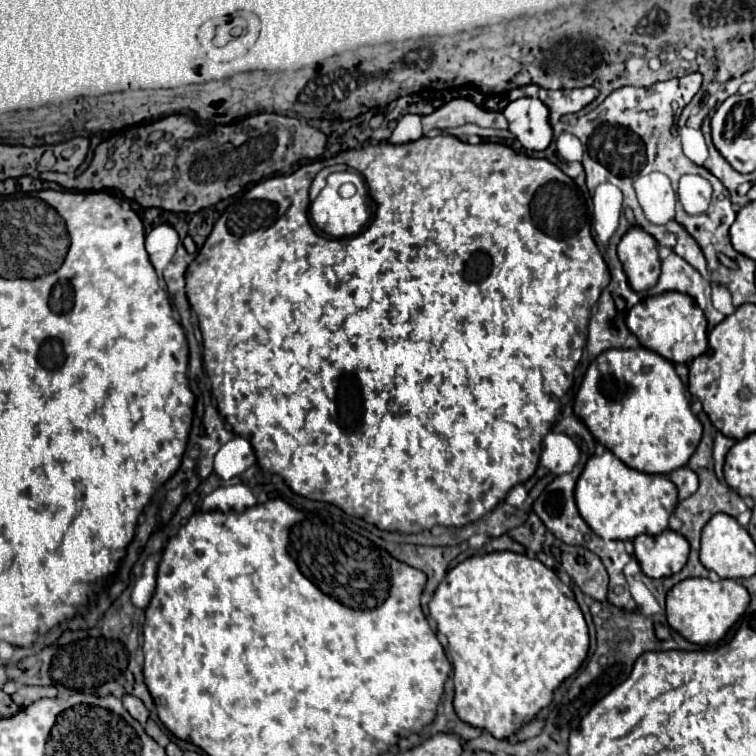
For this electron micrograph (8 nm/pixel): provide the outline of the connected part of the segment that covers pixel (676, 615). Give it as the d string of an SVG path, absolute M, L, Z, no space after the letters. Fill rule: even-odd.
M685 578L667 592L667 622L673 630L677 630L693 644L715 644L743 616L749 600L751 598L747 588L737 580L723 578L711 582L709 578Z

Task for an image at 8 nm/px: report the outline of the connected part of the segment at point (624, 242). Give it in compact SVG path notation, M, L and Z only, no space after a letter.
M631 226L617 246L619 260L635 292L645 292L659 280L661 260L657 246L657 240L641 226Z

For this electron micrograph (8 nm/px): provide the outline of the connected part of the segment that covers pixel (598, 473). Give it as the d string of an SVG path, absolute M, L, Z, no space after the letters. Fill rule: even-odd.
M605 450L601 456L591 456L585 462L585 468L575 486L575 502L577 502L581 518L589 524L589 528L597 536L601 536L605 540L633 540L639 534L657 536L667 528L669 516L677 504L677 486L669 480L669 476L645 474L645 472L633 470L633 468L625 466L611 450Z

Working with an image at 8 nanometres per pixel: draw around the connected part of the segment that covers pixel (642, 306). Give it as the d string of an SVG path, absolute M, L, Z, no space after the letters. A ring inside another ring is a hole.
M663 292L659 296L643 298L629 310L625 324L639 338L641 346L675 364L687 364L707 350L707 318L693 298L681 292Z

